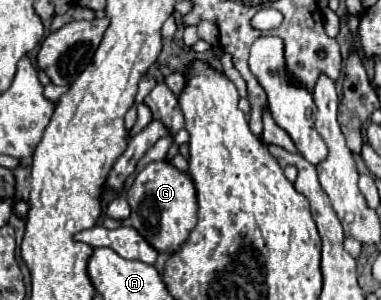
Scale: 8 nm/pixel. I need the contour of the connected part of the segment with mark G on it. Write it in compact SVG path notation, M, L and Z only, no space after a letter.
M153 161L149 163L135 179L133 187L127 191L127 201L131 205L131 215L123 223L135 227L157 251L175 253L183 241L187 241L187 233L195 227L197 221L197 197L191 175L179 171L169 161Z

